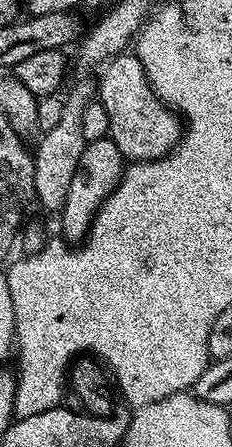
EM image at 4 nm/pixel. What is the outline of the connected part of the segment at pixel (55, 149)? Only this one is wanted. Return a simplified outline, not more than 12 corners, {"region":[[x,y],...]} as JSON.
{"region":[[93,82],[64,95],[64,113],[41,132],[34,156],[34,199],[61,212],[80,165],[84,109]]}

